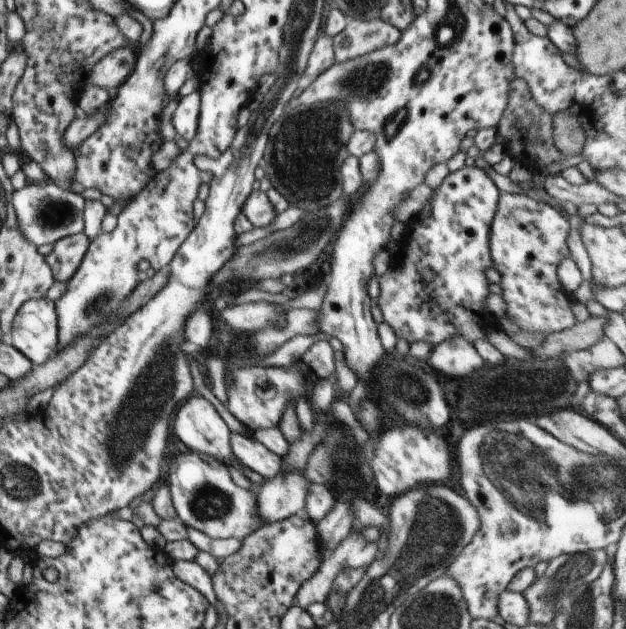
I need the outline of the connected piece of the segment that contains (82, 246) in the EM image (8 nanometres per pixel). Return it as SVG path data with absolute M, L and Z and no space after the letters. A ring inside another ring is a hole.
M83 232L66 236L53 245L53 251L44 259L53 271L55 281L69 281L81 266L89 248L90 240Z

